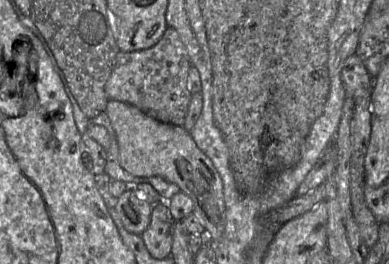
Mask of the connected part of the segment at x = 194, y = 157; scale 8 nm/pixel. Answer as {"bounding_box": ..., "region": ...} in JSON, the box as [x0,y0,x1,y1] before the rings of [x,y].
{"bounding_box":[105,100,226,240],"region":[[[109,100],[105,112],[117,138],[121,166],[137,177],[158,176],[176,184],[192,199],[192,214],[208,232],[209,240],[221,239],[226,223],[222,179],[190,133],[183,126],[160,122],[139,108],[117,100]]]}

